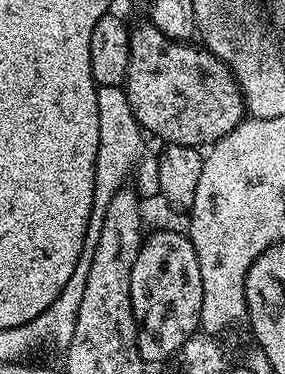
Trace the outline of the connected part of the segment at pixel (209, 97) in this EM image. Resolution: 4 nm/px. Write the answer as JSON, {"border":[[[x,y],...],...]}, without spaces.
{"border":[[[143,21],[138,28],[135,26],[130,32],[130,56],[124,90],[135,121],[143,132],[151,131],[152,134],[159,135],[166,145],[202,149],[217,143],[225,135],[232,133],[232,129],[240,126],[244,122],[247,108],[234,71],[207,51],[205,46],[193,47],[194,45],[190,41],[164,37],[164,33],[160,33],[160,29],[156,29],[149,21]]]}

